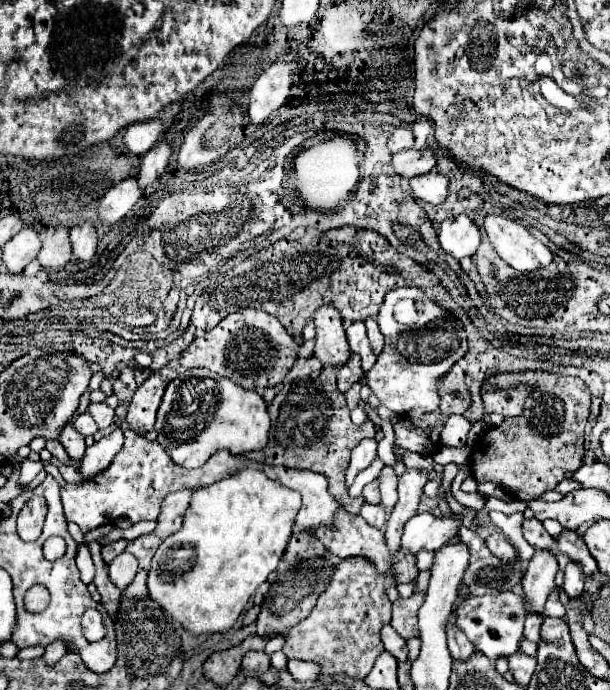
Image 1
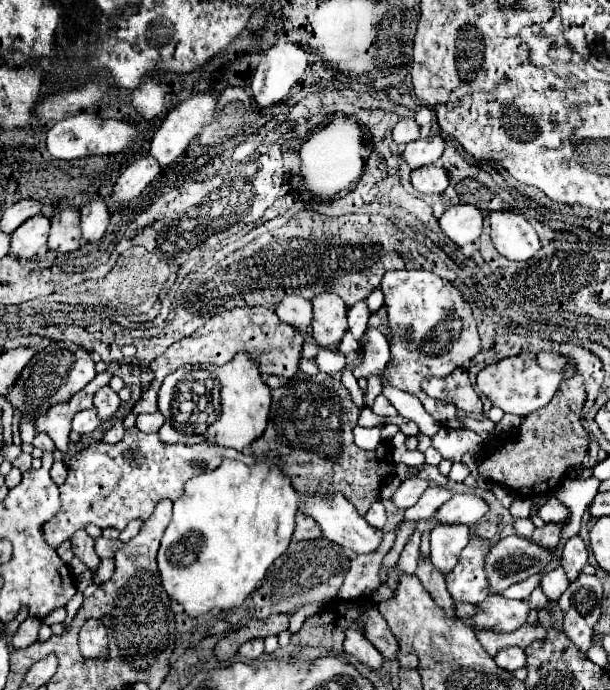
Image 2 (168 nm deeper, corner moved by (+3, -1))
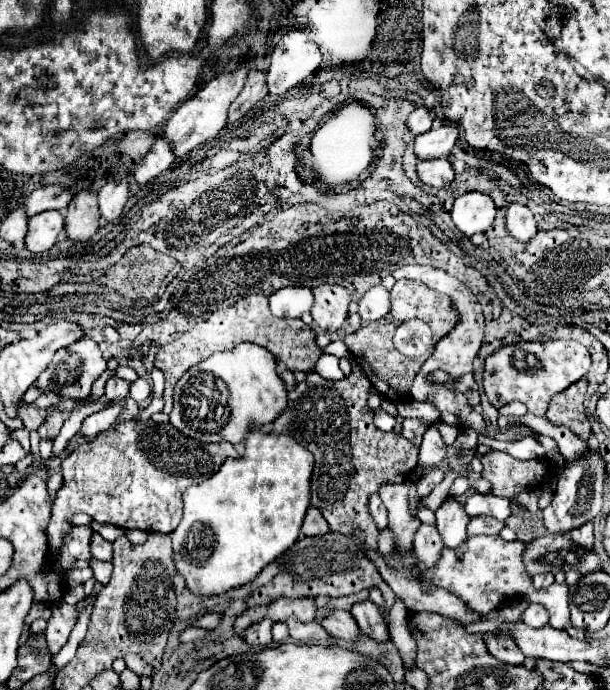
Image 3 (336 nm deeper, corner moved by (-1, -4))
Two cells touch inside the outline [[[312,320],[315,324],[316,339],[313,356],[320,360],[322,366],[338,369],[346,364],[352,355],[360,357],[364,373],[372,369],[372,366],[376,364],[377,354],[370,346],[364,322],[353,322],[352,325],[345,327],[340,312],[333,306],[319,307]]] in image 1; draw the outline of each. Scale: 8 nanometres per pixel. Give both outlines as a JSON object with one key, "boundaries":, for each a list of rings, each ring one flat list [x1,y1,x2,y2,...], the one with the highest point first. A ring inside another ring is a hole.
{"boundaries":[[[322,306,313,316,315,350,313,356,322,366,338,369,353,355,347,342,345,325,340,312,333,306]],[[353,322,352,325,345,327,345,334,351,353,360,357,362,369,366,373,376,364,377,354,370,346,365,323]]]}

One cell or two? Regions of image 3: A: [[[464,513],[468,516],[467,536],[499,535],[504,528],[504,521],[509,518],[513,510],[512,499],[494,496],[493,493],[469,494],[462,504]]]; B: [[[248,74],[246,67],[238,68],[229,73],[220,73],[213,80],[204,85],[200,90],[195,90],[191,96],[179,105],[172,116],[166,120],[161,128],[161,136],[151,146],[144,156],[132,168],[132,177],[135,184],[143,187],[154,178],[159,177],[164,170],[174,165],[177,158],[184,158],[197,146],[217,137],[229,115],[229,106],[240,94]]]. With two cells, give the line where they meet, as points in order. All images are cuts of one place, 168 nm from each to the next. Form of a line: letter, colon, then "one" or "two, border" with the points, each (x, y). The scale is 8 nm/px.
A: two, border (469, 519), (483, 515), (494, 516), (503, 521)
B: two, border (160, 136), (170, 147), (171, 152), (177, 157)

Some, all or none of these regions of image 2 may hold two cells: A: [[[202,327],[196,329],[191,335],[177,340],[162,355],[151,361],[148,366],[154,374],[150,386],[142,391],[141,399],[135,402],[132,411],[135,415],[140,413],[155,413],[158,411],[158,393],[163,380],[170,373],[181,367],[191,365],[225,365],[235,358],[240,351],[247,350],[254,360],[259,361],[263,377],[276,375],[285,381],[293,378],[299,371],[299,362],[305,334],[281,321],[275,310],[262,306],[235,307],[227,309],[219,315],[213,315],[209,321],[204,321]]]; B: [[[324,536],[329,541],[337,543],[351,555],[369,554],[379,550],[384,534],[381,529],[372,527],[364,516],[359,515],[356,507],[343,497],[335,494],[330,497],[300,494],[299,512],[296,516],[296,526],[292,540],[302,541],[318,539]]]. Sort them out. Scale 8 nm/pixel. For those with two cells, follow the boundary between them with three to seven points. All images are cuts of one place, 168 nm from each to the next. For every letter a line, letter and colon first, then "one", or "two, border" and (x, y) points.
A: one
B: two, border (299, 511), (308, 514), (318, 524), (322, 535)

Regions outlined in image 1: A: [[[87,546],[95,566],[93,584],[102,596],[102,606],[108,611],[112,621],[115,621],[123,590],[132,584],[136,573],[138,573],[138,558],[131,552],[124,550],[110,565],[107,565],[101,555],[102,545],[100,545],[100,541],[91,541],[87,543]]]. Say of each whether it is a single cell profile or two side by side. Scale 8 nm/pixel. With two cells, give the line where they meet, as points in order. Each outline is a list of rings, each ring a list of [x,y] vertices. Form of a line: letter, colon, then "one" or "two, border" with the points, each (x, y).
A: two, border (107, 565), (109, 579), (122, 591)

